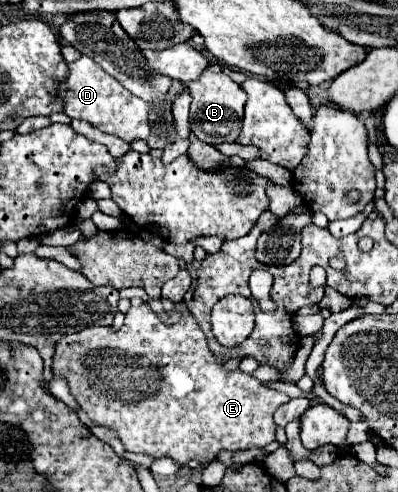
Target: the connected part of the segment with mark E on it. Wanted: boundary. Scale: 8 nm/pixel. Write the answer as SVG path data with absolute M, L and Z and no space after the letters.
M175 303L169 319L173 323L165 325L151 307L131 307L125 315L125 325L119 331L111 331L111 327L91 327L65 335L55 347L51 369L55 375L67 379L71 395L93 421L119 433L127 451L143 453L153 459L171 457L175 463L185 465L191 459L211 463L221 451L239 451L247 447L261 449L273 443L277 427L273 413L291 397L265 387L239 369L233 373L223 371L223 359L217 359L209 351L207 339L185 303Z

